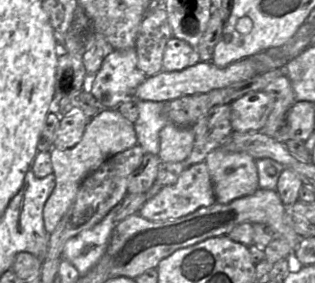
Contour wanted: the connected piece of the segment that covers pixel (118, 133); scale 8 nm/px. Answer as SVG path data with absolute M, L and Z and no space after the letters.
M104 108L90 119L82 139L74 147L67 149L52 147L50 153L55 187L43 209L44 227L48 234L54 232L60 220L74 202L83 180L108 158L136 144L137 137L134 123L126 119L116 108Z

